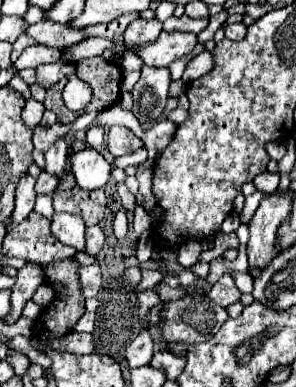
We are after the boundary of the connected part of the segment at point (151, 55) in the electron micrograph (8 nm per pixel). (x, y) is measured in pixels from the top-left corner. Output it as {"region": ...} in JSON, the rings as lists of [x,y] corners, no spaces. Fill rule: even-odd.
{"region":[[[162,30],[158,40],[150,44],[142,44],[138,50],[134,50],[134,54],[138,54],[146,66],[168,66],[170,62],[188,54],[196,44],[198,40],[194,34],[180,30],[174,32]]]}

